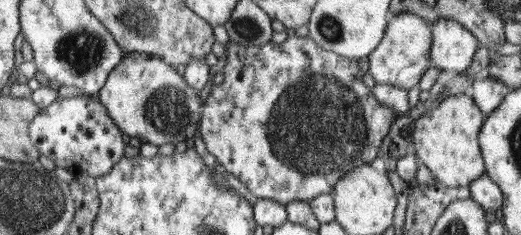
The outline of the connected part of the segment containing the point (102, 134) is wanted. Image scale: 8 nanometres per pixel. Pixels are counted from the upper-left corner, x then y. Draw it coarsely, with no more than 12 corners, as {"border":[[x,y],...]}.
{"border":[[96,96],[57,99],[30,141],[56,167],[97,178],[123,135]]}

